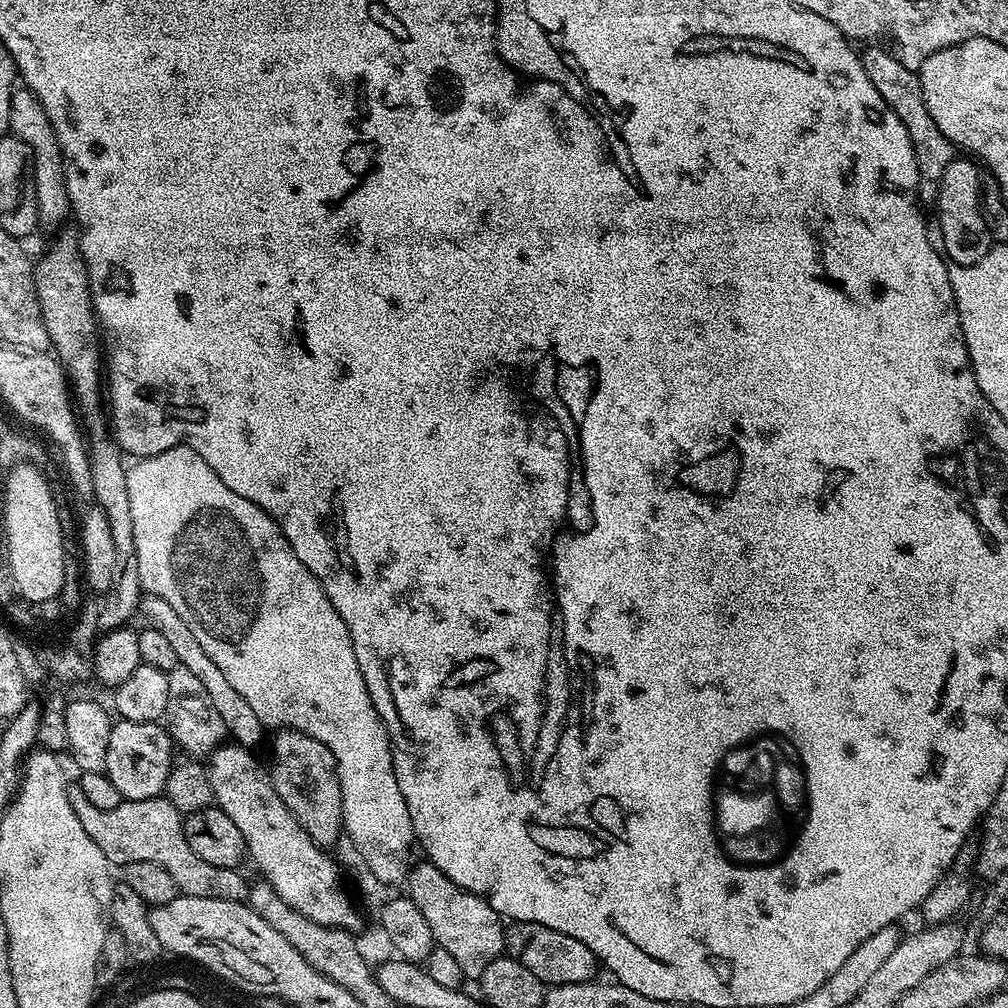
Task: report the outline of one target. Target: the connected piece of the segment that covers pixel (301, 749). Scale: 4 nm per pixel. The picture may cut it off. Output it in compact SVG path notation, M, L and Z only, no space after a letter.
M281 728L273 736L276 737L272 740L270 779L274 790L278 790L278 798L286 802L290 814L298 818L306 834L310 834L318 847L331 849L331 844L338 843L340 836L342 840L344 822L336 759L325 744L310 738L310 734L302 734L293 728Z

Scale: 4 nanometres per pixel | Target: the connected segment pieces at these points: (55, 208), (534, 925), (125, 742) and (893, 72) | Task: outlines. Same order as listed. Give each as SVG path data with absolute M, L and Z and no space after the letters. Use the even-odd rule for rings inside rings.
M20 86L13 91L10 98L8 132L22 142L26 142L26 146L30 146L30 154L34 162L34 198L38 206L40 224L43 227L53 227L52 229L63 225L64 215L67 217L72 207L66 190L64 155L54 134L54 126L50 126L50 118L46 118L46 110L42 110L42 102L38 102L38 98L29 88Z
M511 921L504 929L504 952L510 959L526 966L544 986L586 984L595 977L592 975L598 969L598 961L590 946L582 946L578 938L570 938L570 934L550 930L550 926L538 922Z
M117 719L110 730L110 746L106 746L103 772L125 800L154 800L164 791L173 757L174 741L163 723Z
M868 46L865 52L859 53L862 66L866 70L866 78L874 82L874 90L882 94L886 106L898 114L898 122L906 126L906 134L910 134L910 142L914 150L914 158L918 166L918 186L916 191L921 205L932 206L936 203L936 191L939 188L939 178L946 166L958 156L958 149L942 130L938 130L938 122L930 118L930 110L926 106L926 98L922 94L920 78L914 70L906 70L898 59L895 51ZM888 51L888 52L887 52Z

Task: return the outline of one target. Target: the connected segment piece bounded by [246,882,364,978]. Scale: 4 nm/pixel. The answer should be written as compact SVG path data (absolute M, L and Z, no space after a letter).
M267 882L259 883L253 883L248 889L248 907L254 909L258 918L266 922L266 926L274 926L274 930L278 930L278 934L282 934L282 938L286 938L286 942L290 942L290 946L294 946L294 950L298 950L298 954L302 954L302 958L310 962L310 966L333 978L339 977L339 972L352 976L363 966L364 960L360 957L360 948L356 945L357 937L353 933L310 922L310 918L298 914L298 910L286 906L286 902L278 898L278 894Z

